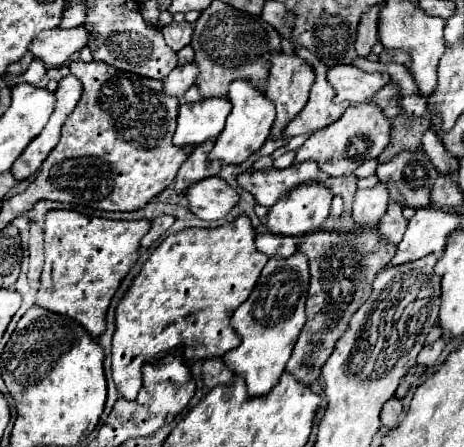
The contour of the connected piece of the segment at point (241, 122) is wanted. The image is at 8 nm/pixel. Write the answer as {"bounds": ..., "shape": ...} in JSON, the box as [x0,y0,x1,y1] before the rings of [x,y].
{"bounds":[210,79,276,165],"shape":[[[236,79],[234,83],[230,83],[228,99],[232,101],[232,113],[228,115],[226,127],[220,133],[216,145],[210,153],[210,159],[218,159],[218,161],[222,161],[222,165],[242,163],[254,151],[258,151],[264,145],[264,141],[268,139],[272,123],[276,119],[274,103],[270,103],[270,99],[266,99],[266,95],[262,91],[258,91],[258,87],[250,87],[250,83],[246,83],[246,79]]]}

